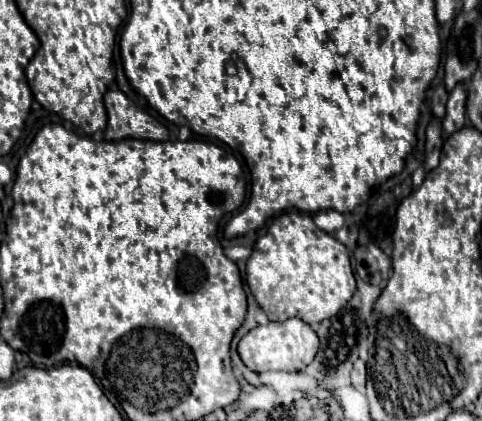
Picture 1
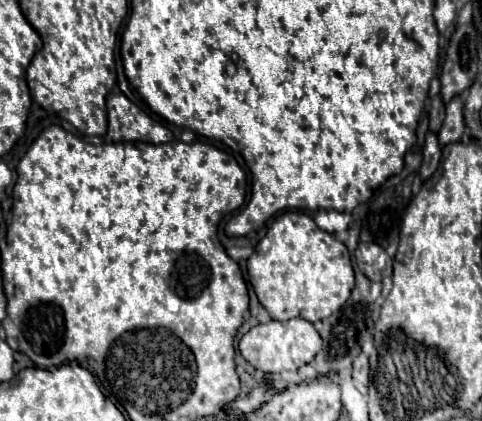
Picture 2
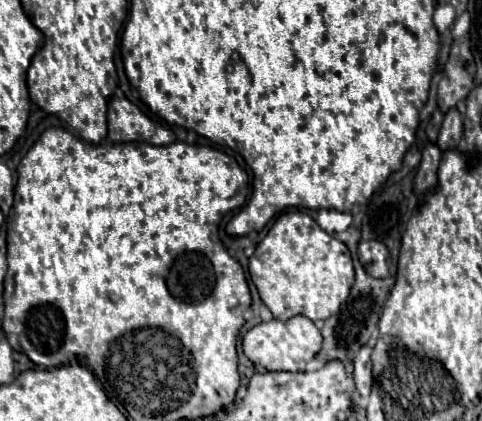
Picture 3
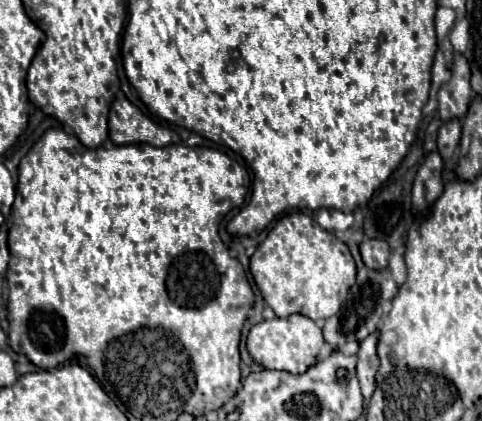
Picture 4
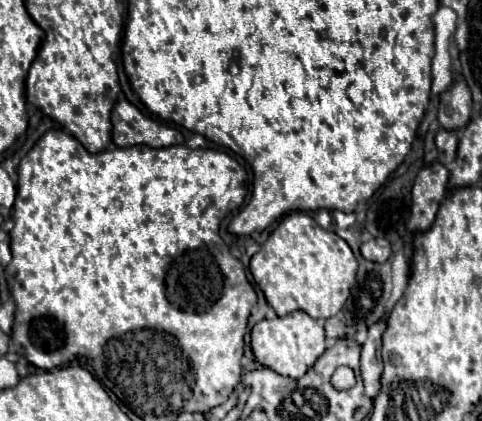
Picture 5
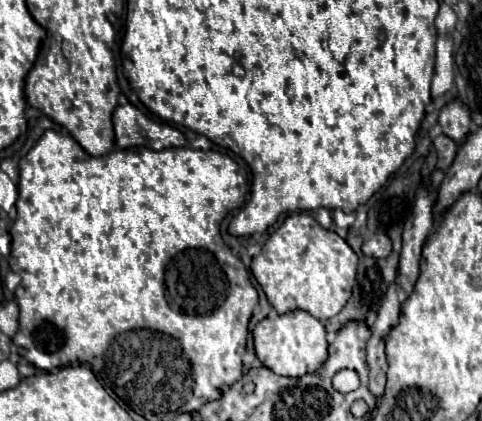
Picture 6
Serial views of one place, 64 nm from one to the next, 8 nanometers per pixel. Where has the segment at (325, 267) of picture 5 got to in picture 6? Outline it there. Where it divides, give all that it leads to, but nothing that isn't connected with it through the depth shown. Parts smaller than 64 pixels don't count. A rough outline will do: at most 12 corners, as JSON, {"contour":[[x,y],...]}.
{"contour":[[294,212],[252,258],[278,314],[336,316],[358,256]]}

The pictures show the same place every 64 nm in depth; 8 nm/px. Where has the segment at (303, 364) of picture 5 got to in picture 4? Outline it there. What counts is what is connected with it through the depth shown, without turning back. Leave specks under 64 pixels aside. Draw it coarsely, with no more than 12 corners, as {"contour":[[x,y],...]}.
{"contour":[[302,314],[264,320],[246,338],[268,370],[306,372],[322,330]]}

